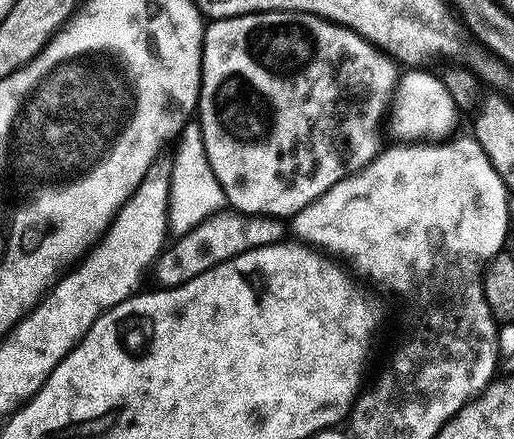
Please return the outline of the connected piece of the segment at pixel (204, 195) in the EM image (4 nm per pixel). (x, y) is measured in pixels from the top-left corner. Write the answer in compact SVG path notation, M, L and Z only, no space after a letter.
M190 121L184 126L175 147L176 156L171 156L170 159L172 180L168 194L168 233L169 236L179 237L190 233L190 229L194 229L194 225L198 225L206 217L225 210L226 200L218 177L214 177L214 169L210 169L199 122Z

